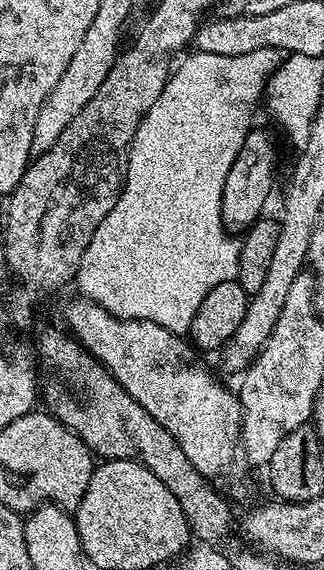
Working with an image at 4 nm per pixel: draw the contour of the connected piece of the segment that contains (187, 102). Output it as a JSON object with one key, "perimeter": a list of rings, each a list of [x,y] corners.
{"perimeter":[[[273,47],[257,49],[256,52],[245,53],[243,56],[218,56],[217,53],[198,50],[192,54],[176,71],[174,68],[170,72],[165,89],[161,89],[161,97],[157,97],[157,101],[153,101],[153,109],[145,113],[127,154],[127,170],[123,180],[123,190],[119,192],[119,200],[113,205],[113,209],[109,209],[105,221],[97,225],[97,233],[93,233],[93,241],[89,241],[89,249],[85,249],[85,257],[81,257],[81,265],[79,272],[75,274],[74,282],[74,286],[79,287],[78,294],[82,298],[101,305],[101,309],[105,309],[111,315],[116,315],[118,319],[153,321],[182,336],[190,332],[193,317],[198,307],[201,306],[201,301],[205,301],[205,293],[209,293],[209,289],[217,289],[217,285],[225,281],[235,279],[239,264],[240,240],[223,228],[221,189],[225,189],[225,176],[229,174],[229,165],[233,165],[248,131],[252,130],[251,110],[254,109],[255,102],[260,102],[264,98],[267,80],[285,58],[282,50]]]}

